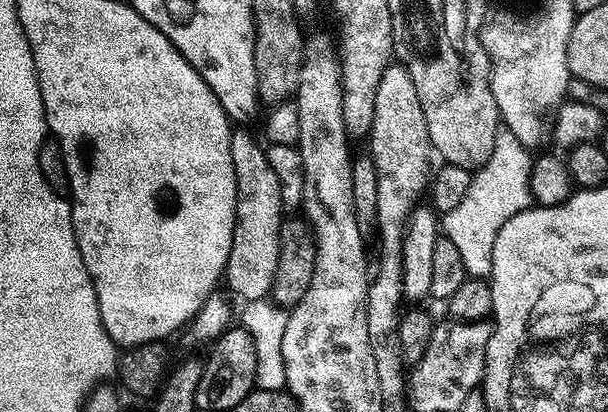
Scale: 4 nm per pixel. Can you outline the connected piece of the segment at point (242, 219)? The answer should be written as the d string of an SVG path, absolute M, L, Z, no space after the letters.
M234 133L231 140L231 164L235 164L235 184L237 185L237 215L235 216L235 232L231 244L231 256L225 265L224 281L245 302L254 302L260 298L269 298L275 280L275 268L279 264L279 240L281 239L281 223L283 207L279 196L279 176L265 155L266 147L260 146L249 134Z

